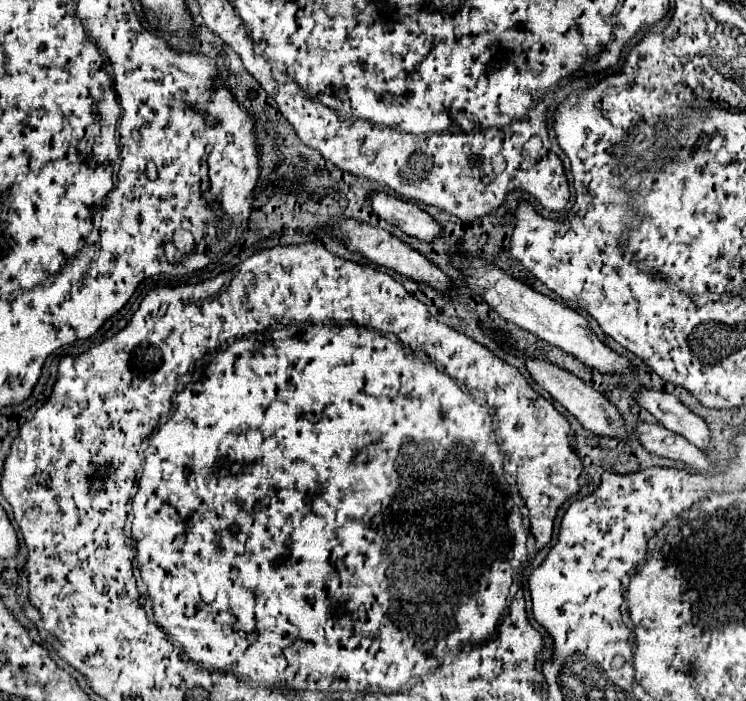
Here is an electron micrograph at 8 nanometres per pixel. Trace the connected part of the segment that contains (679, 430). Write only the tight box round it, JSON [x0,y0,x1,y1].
[634,390,710,450]

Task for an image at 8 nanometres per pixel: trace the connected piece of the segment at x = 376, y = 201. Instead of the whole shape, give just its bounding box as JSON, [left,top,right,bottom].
[372,192,442,242]

